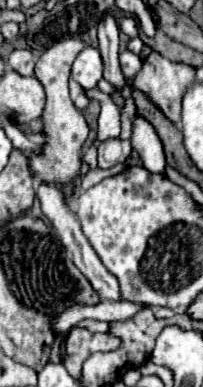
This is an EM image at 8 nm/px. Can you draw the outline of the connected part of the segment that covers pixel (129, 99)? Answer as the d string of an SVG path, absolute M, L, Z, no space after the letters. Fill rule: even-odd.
M127 83L124 86L122 95L125 99L125 104L121 110L121 134L119 138L122 140L127 140L130 139L132 134L132 119L136 114L137 109L131 90Z

